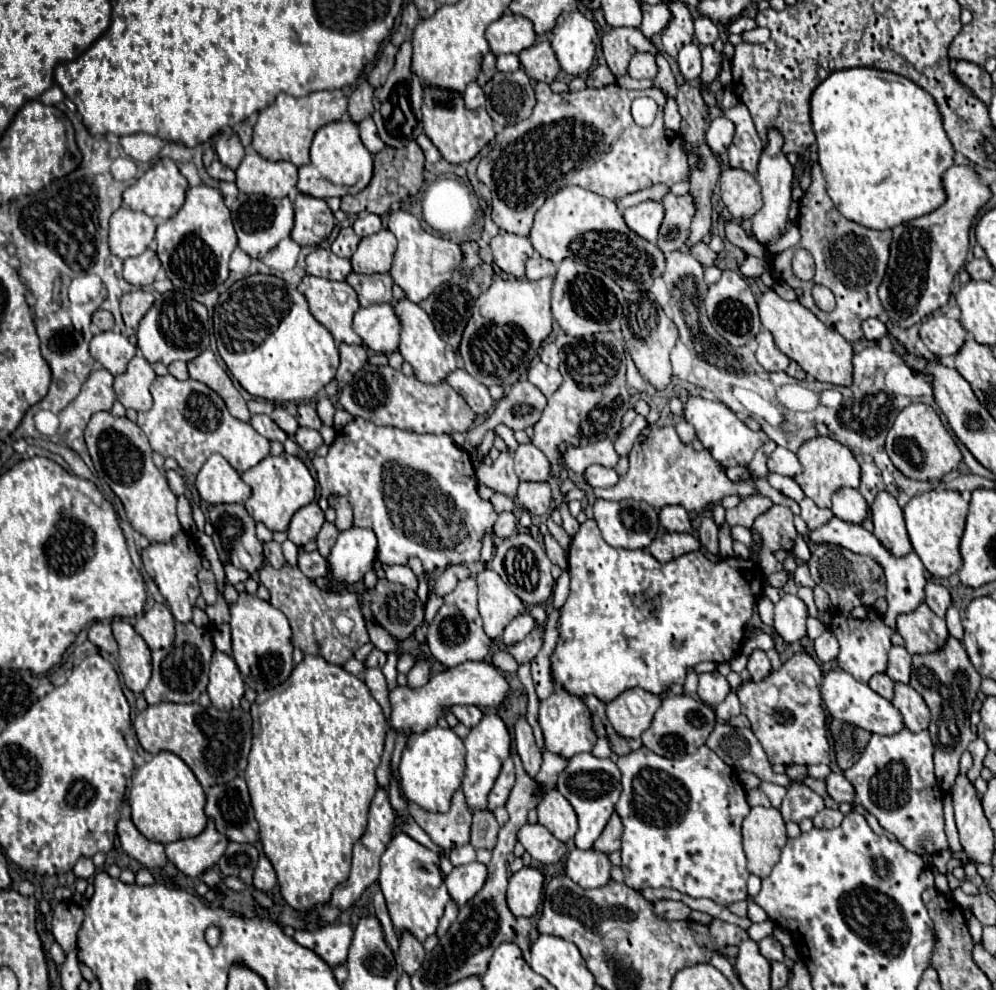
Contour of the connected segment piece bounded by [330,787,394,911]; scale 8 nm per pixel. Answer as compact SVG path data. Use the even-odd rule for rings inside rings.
M378 787L372 803L370 803L370 815L368 815L368 829L366 833L360 837L360 841L354 845L354 857L352 857L352 871L346 883L338 885L334 889L332 901L330 905L336 905L340 909L350 909L352 903L362 895L362 891L366 887L370 887L378 875L380 875L380 857L386 851L386 845L392 839L392 831L394 831L394 811L390 807L390 799L388 799L388 791L384 787Z

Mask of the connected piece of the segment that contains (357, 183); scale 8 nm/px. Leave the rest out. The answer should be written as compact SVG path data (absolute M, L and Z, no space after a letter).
M340 119L336 123L324 125L318 129L312 147L310 147L310 163L298 169L298 183L296 189L310 197L328 199L328 197L342 197L346 193L362 191L372 177L372 155L362 145L358 135L358 125L350 119Z

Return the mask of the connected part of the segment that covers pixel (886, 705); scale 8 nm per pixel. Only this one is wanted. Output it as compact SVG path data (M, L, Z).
M842 669L828 671L824 675L824 679L822 679L822 687L820 689L822 689L822 701L824 701L828 713L834 719L852 723L852 725L856 725L860 729L866 729L866 731L878 733L878 735L894 735L894 733L898 733L904 727L900 711L890 701L886 701L878 693L874 693L866 683L856 681L852 675L844 673Z

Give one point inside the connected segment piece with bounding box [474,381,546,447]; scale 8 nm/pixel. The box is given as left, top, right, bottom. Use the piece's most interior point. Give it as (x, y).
(522, 407)

